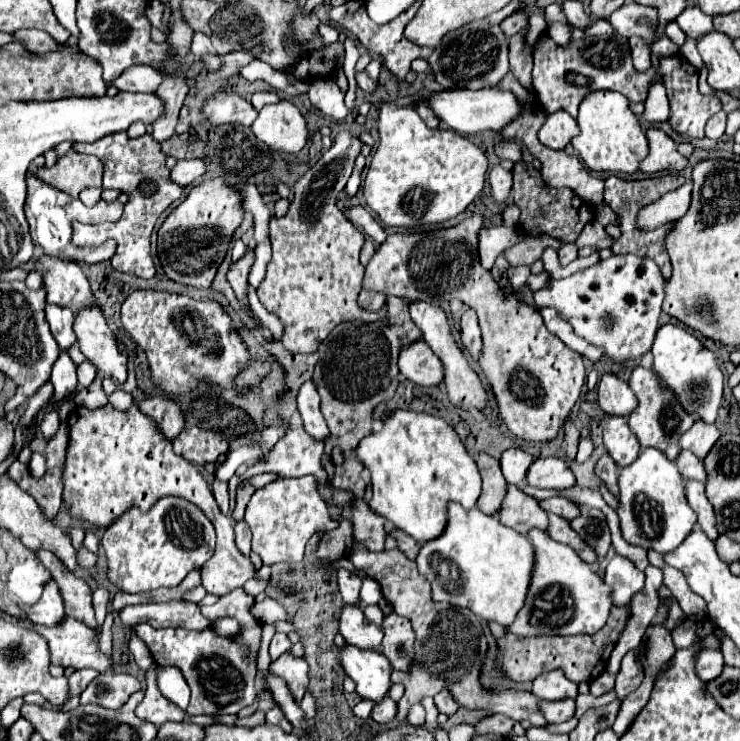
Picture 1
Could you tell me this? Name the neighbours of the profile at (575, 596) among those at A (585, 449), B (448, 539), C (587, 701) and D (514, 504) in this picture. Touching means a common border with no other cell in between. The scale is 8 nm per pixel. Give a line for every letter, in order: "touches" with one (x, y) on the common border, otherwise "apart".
A: apart
B: touches (531, 579)
C: apart
D: touches (536, 529)

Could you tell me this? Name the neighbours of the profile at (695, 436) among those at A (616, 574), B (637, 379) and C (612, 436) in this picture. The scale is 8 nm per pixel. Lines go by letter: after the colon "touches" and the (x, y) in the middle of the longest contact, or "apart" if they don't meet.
A: apart
B: touches (683, 433)
C: apart

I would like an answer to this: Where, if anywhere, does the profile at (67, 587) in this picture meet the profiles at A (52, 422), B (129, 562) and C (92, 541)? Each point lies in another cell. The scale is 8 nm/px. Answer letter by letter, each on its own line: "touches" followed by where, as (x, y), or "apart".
A: apart
B: apart
C: apart

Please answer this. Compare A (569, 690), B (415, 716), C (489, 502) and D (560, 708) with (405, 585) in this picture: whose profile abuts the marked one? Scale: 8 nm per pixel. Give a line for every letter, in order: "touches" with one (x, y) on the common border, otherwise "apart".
A: touches (535, 695)
B: touches (409, 709)
C: apart
D: touches (543, 712)

